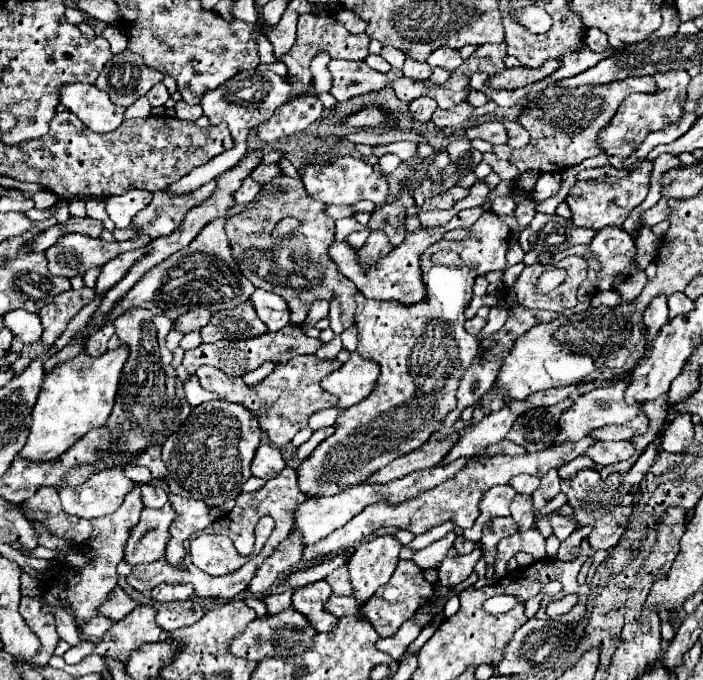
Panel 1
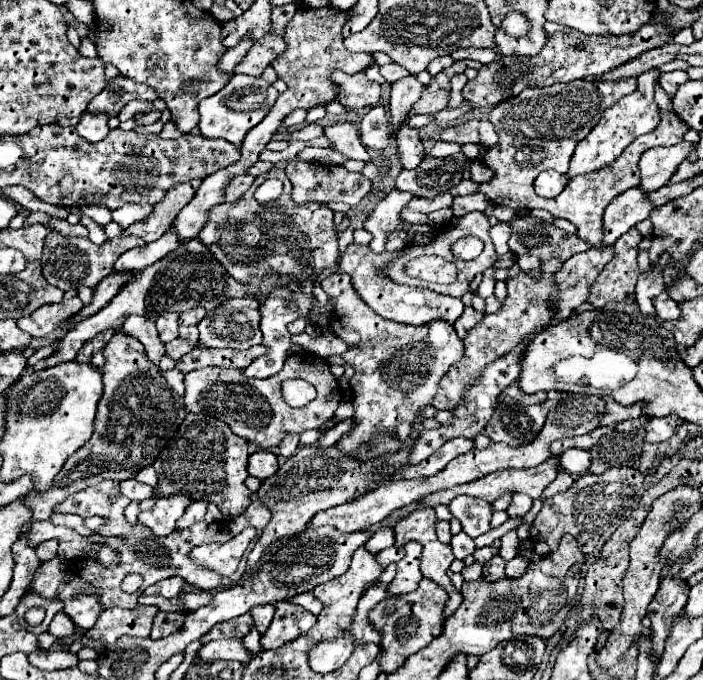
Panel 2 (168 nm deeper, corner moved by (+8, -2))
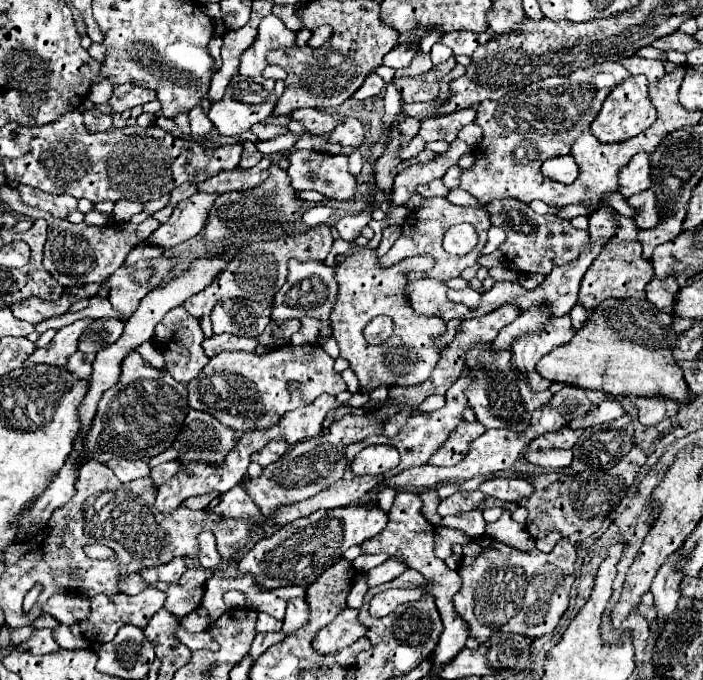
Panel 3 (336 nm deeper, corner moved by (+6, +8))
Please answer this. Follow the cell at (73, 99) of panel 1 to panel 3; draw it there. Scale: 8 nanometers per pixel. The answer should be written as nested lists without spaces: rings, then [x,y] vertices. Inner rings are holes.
[[[97,108],[89,110],[89,112],[83,112],[83,118],[85,118],[85,126],[89,132],[103,132],[103,130],[109,130],[111,128],[111,116],[99,112]]]

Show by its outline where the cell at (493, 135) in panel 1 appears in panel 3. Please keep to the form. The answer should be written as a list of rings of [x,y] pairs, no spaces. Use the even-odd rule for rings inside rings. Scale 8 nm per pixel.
[[[465,108],[461,112],[453,112],[453,114],[445,114],[445,116],[435,116],[429,120],[421,122],[421,138],[425,142],[433,142],[433,140],[445,140],[445,142],[453,142],[457,132],[471,124],[475,120],[475,110],[473,108]]]

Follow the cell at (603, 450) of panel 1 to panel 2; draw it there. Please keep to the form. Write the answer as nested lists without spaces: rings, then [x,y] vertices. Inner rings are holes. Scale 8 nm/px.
[[[571,448],[565,450],[559,456],[559,466],[567,472],[567,474],[585,474],[587,468],[591,464],[591,456],[589,450],[579,450],[579,448]]]

